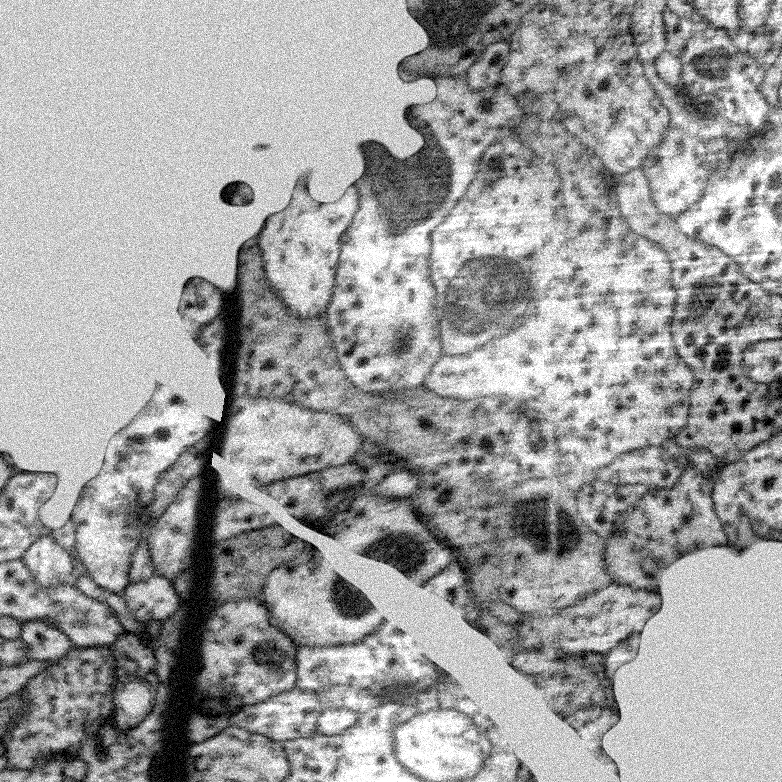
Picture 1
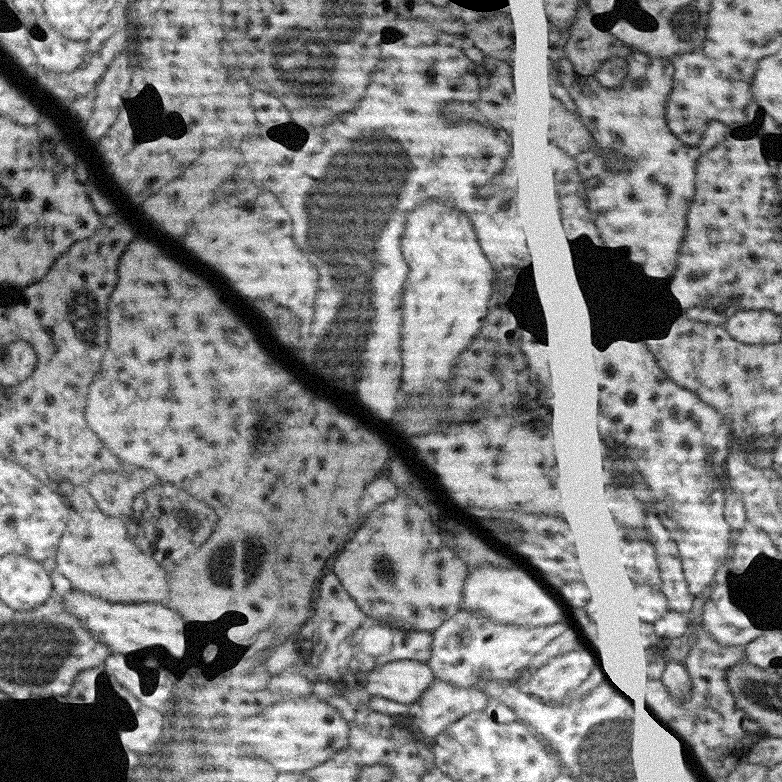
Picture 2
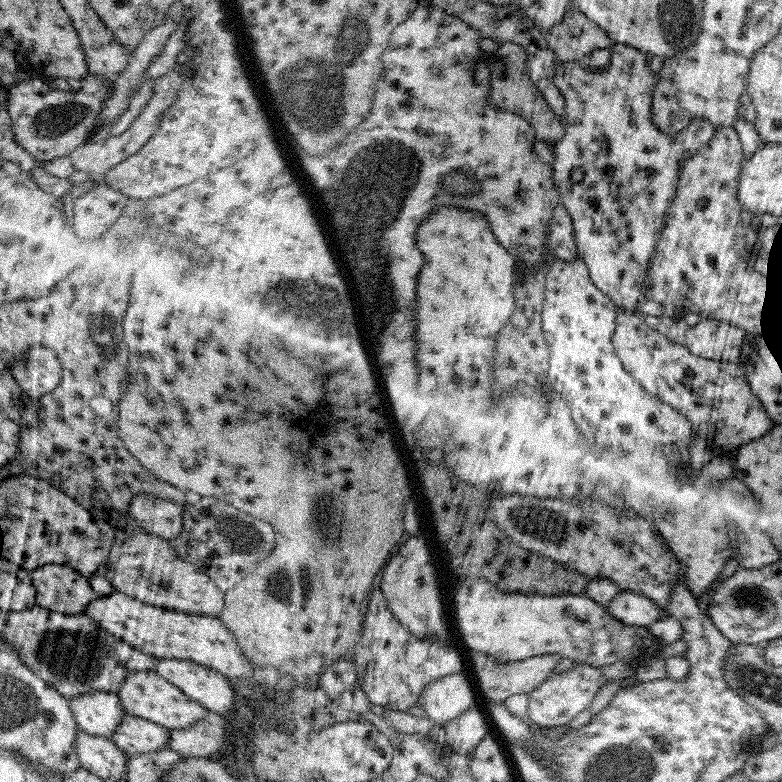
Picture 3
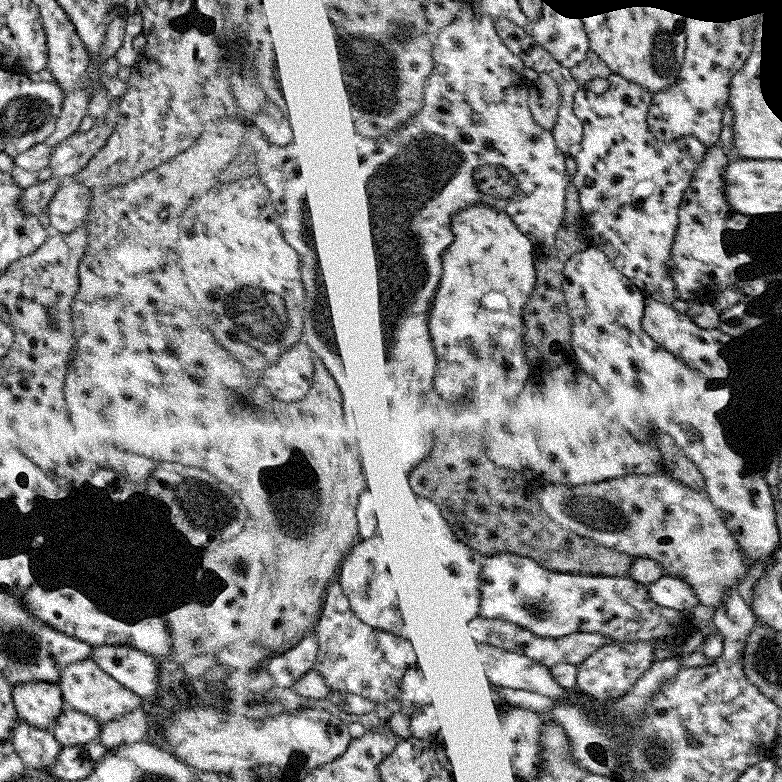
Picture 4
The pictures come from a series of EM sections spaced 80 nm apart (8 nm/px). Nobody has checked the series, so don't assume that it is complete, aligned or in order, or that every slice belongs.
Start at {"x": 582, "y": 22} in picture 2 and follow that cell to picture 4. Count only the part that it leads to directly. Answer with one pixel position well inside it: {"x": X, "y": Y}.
{"x": 593, "y": 66}

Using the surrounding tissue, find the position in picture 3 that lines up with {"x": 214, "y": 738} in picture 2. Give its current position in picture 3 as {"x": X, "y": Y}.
{"x": 282, "y": 752}

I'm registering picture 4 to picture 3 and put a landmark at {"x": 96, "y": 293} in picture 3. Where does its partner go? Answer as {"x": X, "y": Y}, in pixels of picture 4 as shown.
{"x": 49, "y": 277}

